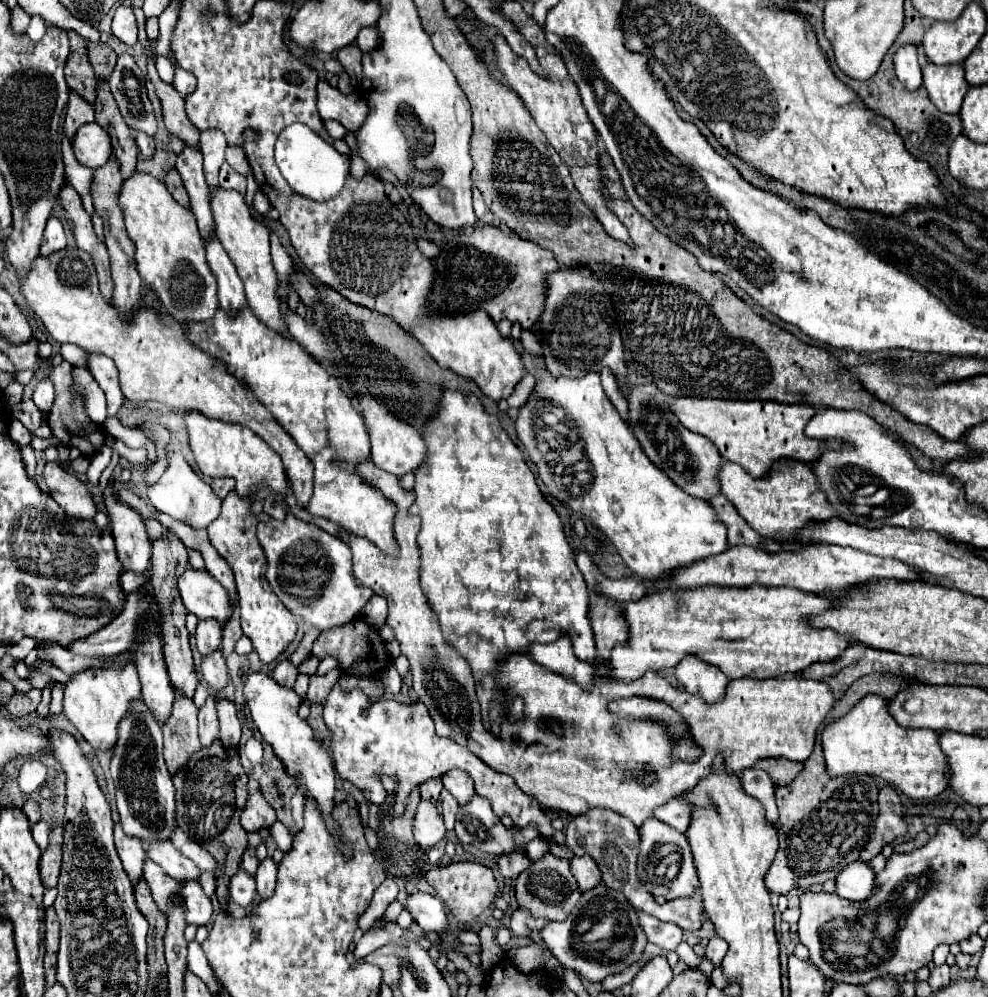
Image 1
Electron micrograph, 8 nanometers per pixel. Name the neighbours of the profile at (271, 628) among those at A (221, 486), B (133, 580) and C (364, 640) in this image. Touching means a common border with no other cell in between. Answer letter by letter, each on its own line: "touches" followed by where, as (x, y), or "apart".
A: touches (227, 494)
B: apart
C: apart

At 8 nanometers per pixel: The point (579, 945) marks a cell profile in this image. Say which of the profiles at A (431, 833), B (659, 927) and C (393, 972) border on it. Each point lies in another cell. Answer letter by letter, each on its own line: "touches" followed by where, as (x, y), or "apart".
A: apart
B: touches (642, 927)
C: apart

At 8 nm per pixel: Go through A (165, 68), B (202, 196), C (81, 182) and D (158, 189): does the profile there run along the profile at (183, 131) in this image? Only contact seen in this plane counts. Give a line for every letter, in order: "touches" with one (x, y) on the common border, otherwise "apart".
A: touches (160, 76)
B: touches (193, 146)
C: apart
D: apart

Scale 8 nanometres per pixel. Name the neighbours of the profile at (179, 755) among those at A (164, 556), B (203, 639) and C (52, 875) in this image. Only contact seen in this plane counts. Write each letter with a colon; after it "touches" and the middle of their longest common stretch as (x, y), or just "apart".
A: touches (183, 695)
B: apart
C: apart

